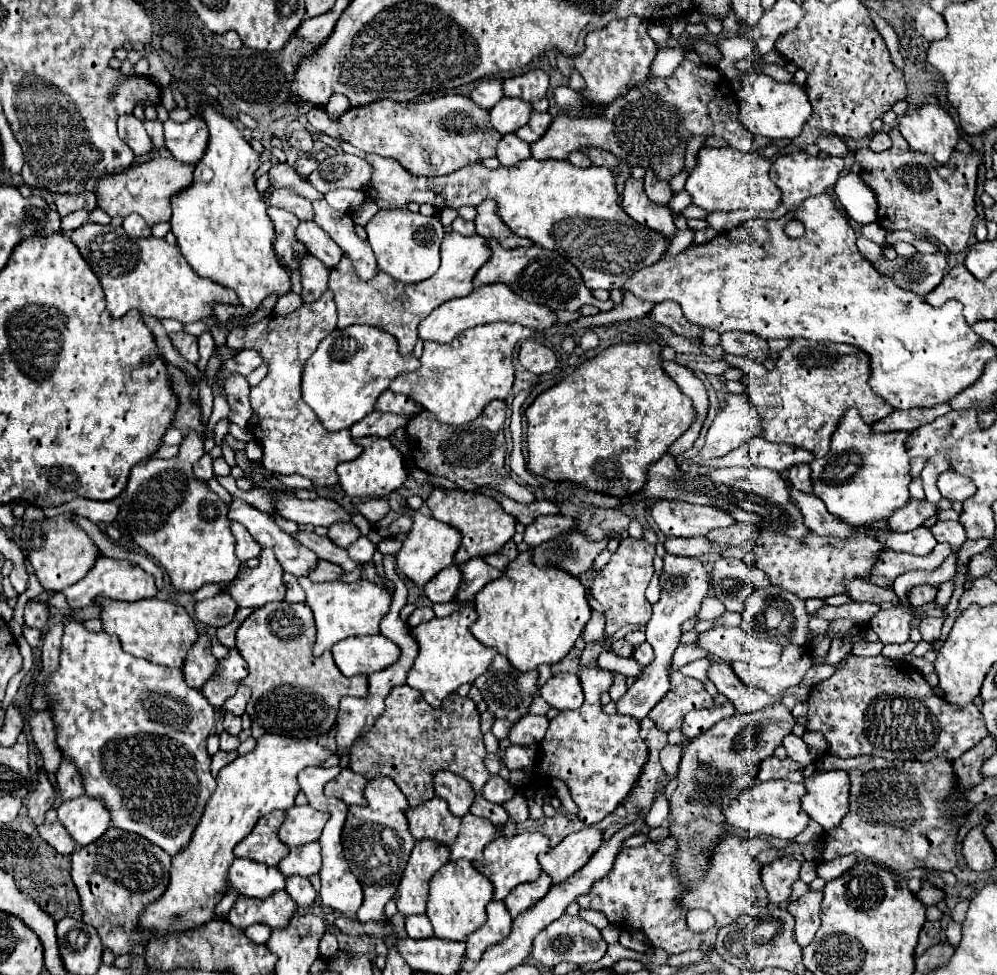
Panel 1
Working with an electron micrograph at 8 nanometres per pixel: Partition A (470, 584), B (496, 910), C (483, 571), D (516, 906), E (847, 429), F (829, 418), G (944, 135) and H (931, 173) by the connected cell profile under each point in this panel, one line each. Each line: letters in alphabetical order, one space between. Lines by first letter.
A C
B
D
E
F
G
H

